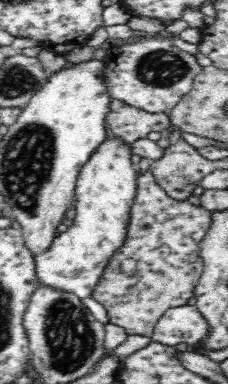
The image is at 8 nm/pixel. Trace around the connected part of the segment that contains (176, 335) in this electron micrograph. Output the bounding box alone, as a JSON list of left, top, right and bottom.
[152,304,210,346]

